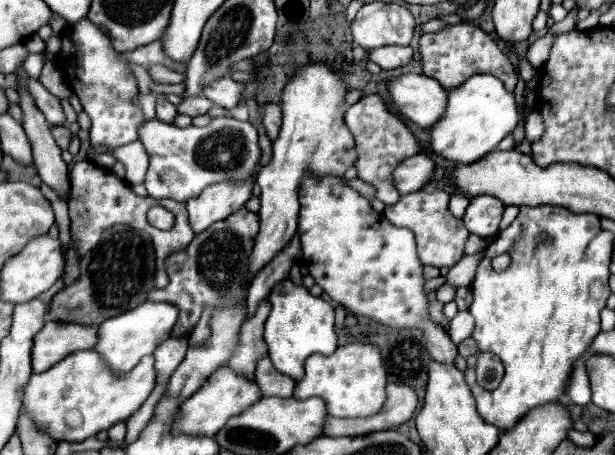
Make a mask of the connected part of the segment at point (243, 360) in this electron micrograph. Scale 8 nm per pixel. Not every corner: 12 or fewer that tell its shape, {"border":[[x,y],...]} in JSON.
{"border":[[269,302],[241,326],[239,346],[229,362],[253,378],[255,364],[267,354],[263,324]]}

